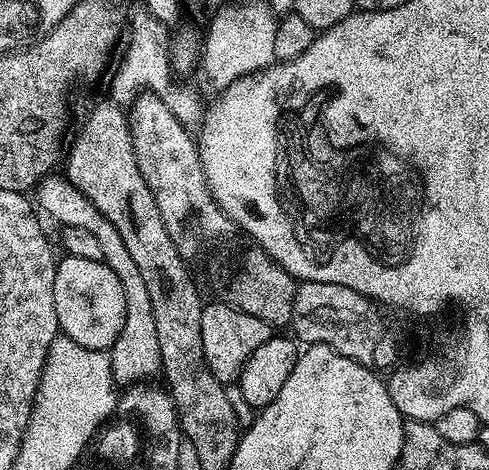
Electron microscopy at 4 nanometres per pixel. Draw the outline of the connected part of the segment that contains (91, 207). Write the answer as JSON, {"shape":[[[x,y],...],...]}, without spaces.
{"shape":[[[56,176],[43,177],[34,190],[34,201],[39,212],[45,218],[53,217],[57,226],[83,227],[86,231],[91,231],[102,247],[104,264],[110,267],[110,271],[114,271],[114,275],[118,275],[118,283],[122,283],[122,293],[126,299],[126,319],[110,350],[113,378],[129,377],[134,381],[132,383],[140,383],[145,380],[143,377],[152,377],[155,373],[157,376],[161,372],[162,363],[162,351],[158,347],[158,326],[154,323],[154,306],[150,304],[146,282],[142,280],[134,258],[130,256],[126,243],[122,243],[122,235],[118,235],[114,223],[110,223],[110,219],[106,219],[106,215],[102,215],[102,211],[90,199],[86,199],[86,195],[67,176]]]}

